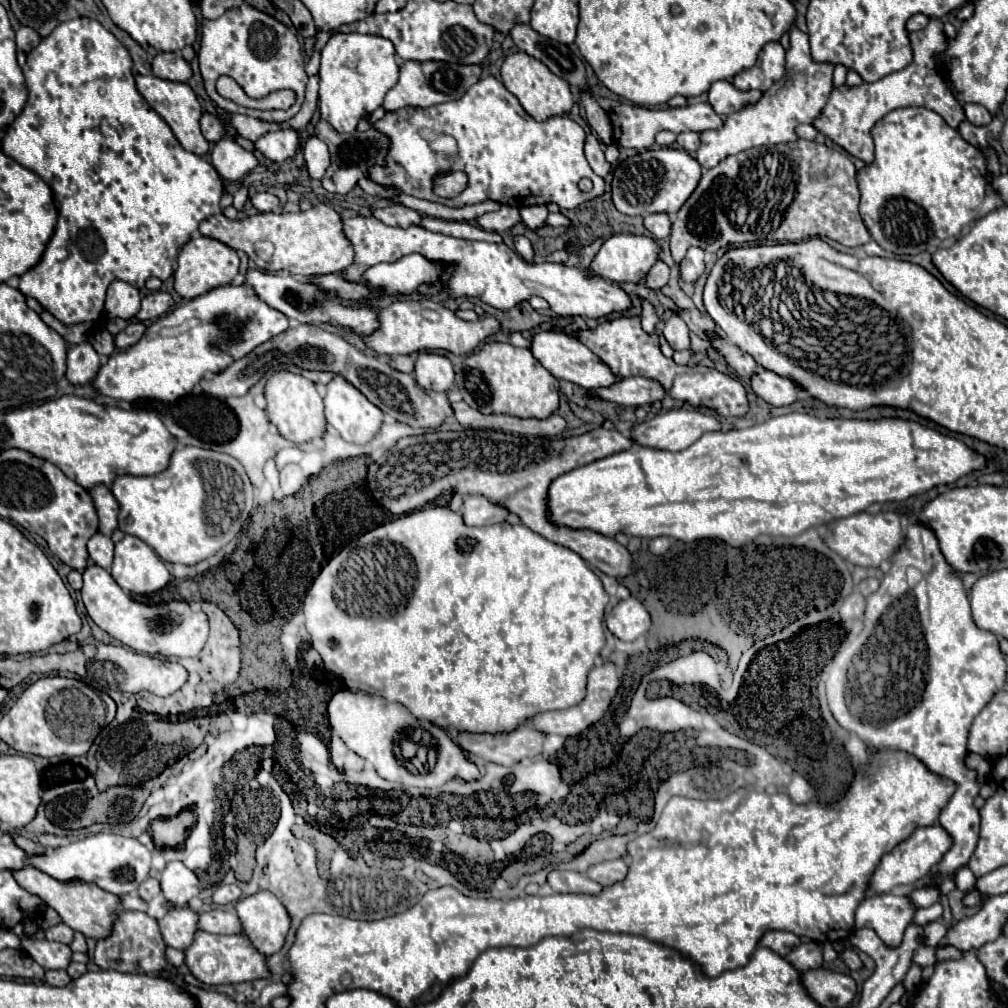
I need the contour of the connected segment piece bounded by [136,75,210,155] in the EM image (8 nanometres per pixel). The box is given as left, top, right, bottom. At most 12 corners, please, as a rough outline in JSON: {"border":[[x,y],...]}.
{"border":[[136,75],[148,105],[196,155],[210,145],[200,133],[200,103],[188,83]]}

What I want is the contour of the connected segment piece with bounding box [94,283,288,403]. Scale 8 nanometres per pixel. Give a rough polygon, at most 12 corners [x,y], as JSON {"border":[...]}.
{"border":[[218,287],[110,355],[94,385],[170,403],[286,329]]}

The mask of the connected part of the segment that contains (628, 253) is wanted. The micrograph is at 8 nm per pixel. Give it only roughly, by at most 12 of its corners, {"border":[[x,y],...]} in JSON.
{"border":[[612,235],[590,273],[638,283],[660,245],[652,237]]}

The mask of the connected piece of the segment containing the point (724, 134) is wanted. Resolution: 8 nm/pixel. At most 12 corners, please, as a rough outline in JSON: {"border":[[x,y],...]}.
{"border":[[790,29],[788,73],[702,133],[696,161],[796,141],[824,109],[832,63]]}

